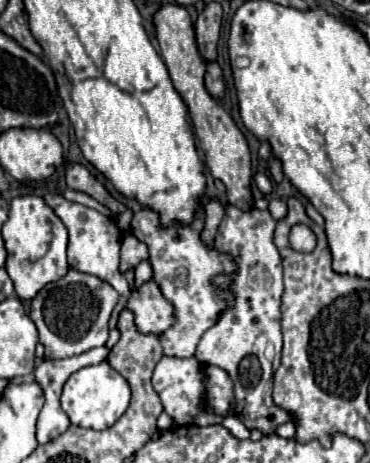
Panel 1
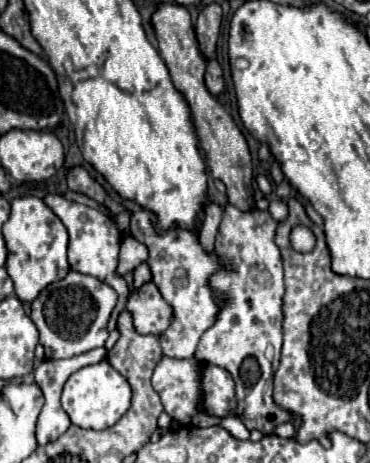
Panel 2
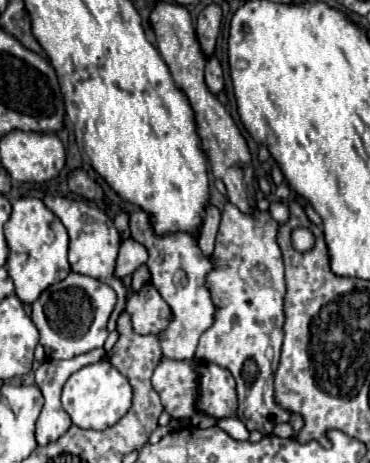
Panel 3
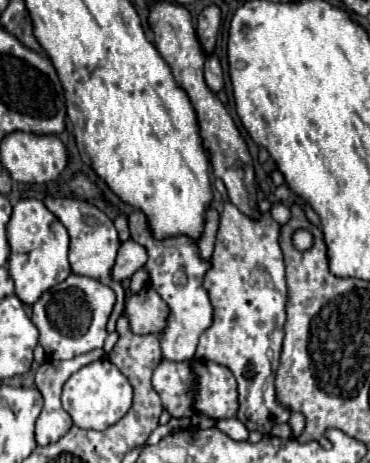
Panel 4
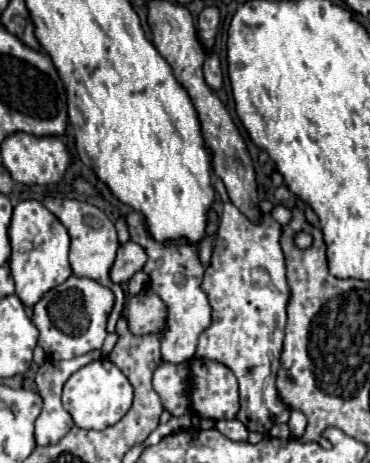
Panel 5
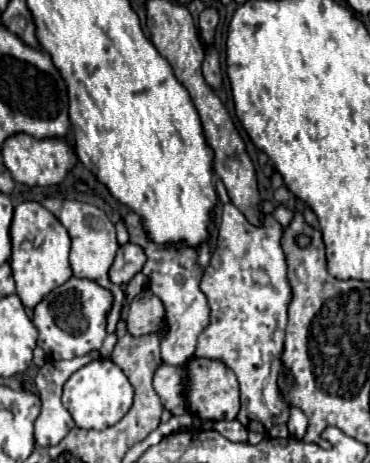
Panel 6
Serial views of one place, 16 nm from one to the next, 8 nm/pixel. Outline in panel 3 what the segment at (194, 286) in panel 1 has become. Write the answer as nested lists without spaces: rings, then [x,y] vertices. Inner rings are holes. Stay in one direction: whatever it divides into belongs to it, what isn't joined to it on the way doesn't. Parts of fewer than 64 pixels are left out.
[[[142,210],[130,214],[130,236],[142,246],[146,246],[148,250],[146,266],[150,272],[150,282],[172,310],[170,324],[160,334],[162,354],[164,358],[170,360],[192,360],[194,350],[198,346],[198,338],[204,330],[212,326],[212,316],[214,316],[212,300],[204,286],[204,276],[212,270],[212,258],[204,258],[196,238],[188,234],[172,234],[172,236],[156,238],[148,214]]]

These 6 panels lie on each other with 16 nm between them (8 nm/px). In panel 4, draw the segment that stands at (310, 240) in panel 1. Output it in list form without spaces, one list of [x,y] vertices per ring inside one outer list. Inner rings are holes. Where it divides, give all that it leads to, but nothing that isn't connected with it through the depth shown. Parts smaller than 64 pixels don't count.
[[[298,230],[298,232],[294,234],[294,246],[296,246],[298,250],[308,250],[308,248],[312,246],[312,234],[306,232],[306,230]]]

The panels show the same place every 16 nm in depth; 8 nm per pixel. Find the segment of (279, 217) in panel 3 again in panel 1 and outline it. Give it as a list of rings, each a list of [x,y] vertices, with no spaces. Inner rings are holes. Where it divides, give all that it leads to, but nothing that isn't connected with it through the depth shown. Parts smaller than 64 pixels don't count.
[[[278,198],[270,200],[270,208],[268,208],[268,210],[270,210],[270,214],[272,214],[274,220],[284,220],[286,214],[288,214],[286,202],[284,202],[284,200],[278,200]]]

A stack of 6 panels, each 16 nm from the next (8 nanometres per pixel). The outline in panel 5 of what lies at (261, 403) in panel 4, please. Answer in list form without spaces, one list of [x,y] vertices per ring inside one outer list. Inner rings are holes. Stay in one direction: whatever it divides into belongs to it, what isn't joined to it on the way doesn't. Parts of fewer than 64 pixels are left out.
[[[224,204],[212,260],[202,280],[202,290],[206,292],[212,308],[212,322],[198,338],[196,358],[220,360],[236,374],[240,384],[240,412],[236,418],[248,430],[260,434],[268,434],[274,424],[284,424],[290,416],[290,408],[282,402],[278,394],[276,372],[272,370],[272,358],[268,356],[272,348],[282,348],[282,336],[286,328],[286,306],[290,300],[290,286],[286,280],[286,262],[280,248],[280,236],[282,226],[270,214],[264,214],[264,220],[260,224],[252,224],[234,204]]]

